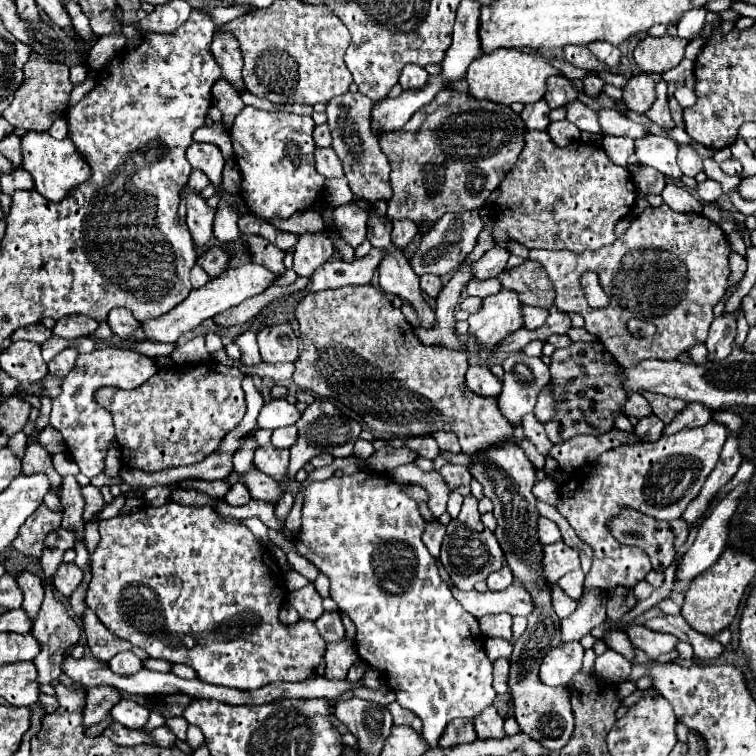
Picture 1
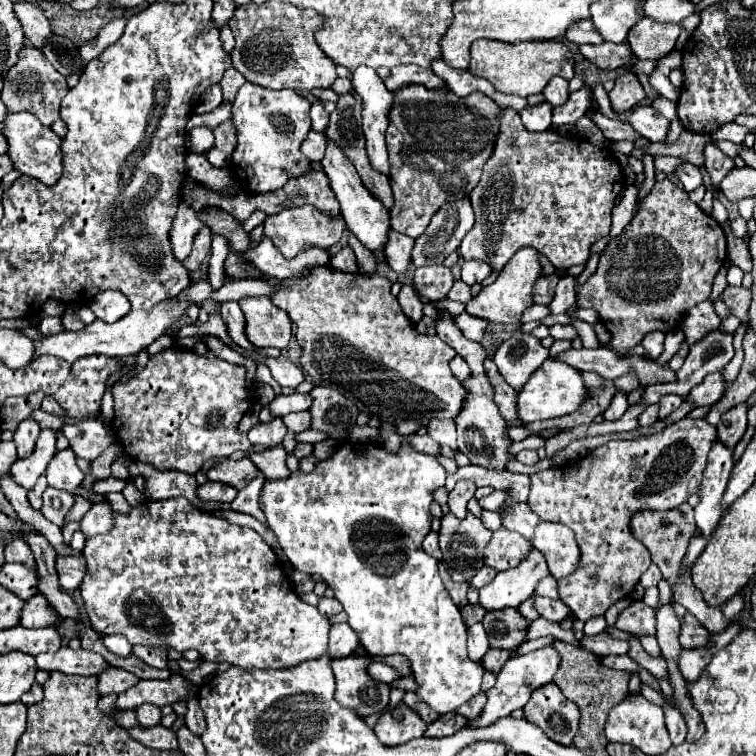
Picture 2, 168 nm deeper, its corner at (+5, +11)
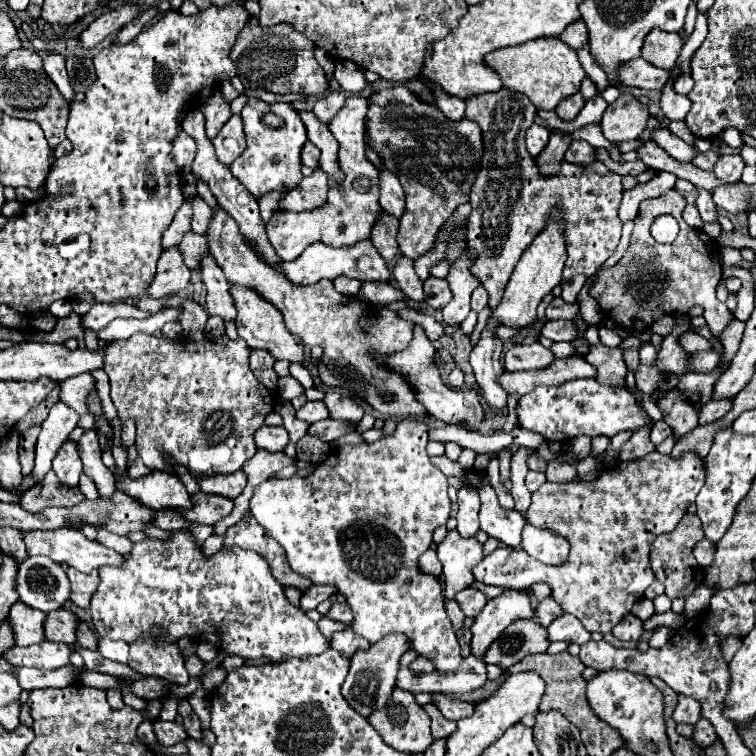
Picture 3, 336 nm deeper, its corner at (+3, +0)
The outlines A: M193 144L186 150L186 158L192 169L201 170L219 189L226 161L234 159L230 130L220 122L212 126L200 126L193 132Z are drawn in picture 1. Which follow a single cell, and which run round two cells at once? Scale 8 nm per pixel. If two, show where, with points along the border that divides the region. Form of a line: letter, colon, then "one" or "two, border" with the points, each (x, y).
A: two, border (193, 141), (214, 143), (225, 161)

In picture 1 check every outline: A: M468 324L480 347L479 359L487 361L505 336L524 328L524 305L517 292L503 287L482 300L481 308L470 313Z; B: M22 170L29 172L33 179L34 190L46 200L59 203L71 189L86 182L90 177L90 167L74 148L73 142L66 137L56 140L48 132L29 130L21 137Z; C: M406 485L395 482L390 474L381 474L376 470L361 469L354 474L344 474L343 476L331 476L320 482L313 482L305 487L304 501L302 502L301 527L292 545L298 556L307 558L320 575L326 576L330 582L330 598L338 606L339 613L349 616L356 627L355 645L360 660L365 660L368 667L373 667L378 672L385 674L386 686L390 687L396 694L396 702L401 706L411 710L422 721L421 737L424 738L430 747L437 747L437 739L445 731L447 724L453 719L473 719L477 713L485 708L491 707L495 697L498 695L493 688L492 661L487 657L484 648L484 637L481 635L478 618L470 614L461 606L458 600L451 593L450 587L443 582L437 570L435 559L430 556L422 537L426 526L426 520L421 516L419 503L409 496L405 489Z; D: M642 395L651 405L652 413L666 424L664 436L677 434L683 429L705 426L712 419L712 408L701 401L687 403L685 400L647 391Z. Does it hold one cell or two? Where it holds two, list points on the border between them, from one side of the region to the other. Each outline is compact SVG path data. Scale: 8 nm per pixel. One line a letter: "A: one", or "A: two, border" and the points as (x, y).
A: one
B: one
C: one
D: two, border (688, 403), (676, 415), (666, 425)

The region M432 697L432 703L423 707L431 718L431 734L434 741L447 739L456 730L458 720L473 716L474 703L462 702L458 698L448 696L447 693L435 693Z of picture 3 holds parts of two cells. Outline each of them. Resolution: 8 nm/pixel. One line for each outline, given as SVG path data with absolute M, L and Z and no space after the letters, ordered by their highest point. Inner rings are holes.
M447 693L432 694L432 703L435 704L447 720L458 722L458 720L468 719L473 716L474 703L462 702L458 698L450 697Z
M429 703L423 707L427 715L431 718L431 734L434 741L447 739L453 734L457 728L456 722L447 720L434 703Z

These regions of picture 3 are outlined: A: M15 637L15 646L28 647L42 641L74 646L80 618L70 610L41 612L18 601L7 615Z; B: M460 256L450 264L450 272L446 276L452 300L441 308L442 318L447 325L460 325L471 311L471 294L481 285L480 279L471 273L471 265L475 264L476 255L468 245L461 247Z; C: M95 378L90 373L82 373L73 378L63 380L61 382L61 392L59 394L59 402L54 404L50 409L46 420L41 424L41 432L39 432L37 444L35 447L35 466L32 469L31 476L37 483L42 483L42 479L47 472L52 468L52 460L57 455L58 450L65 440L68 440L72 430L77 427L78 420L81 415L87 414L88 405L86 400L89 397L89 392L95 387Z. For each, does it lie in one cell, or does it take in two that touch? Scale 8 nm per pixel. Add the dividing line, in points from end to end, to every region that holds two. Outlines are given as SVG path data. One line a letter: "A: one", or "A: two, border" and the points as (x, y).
A: two, border (47, 613), (42, 623), (45, 640)
B: one
C: two, border (60, 401), (70, 407), (80, 415)

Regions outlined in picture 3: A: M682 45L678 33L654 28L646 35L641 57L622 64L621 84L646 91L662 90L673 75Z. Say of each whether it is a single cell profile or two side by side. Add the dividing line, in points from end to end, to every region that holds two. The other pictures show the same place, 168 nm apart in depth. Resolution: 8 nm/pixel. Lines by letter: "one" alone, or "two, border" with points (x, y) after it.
A: two, border (641, 57), (655, 66), (671, 70)

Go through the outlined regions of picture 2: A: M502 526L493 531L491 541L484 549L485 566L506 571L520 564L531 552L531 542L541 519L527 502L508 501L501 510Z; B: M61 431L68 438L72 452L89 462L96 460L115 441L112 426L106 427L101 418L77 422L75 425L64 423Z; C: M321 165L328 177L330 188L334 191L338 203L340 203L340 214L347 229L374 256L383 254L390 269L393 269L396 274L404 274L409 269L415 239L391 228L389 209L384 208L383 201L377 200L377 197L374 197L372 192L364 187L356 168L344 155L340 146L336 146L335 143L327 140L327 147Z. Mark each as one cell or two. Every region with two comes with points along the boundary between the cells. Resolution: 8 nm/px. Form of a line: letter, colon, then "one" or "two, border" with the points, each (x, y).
A: two, border (502, 526), (521, 534), (529, 541)
B: one
C: two, border (390, 227), (387, 241), (383, 254)

